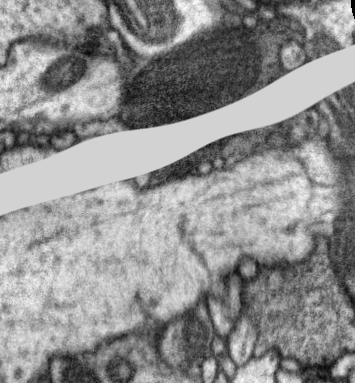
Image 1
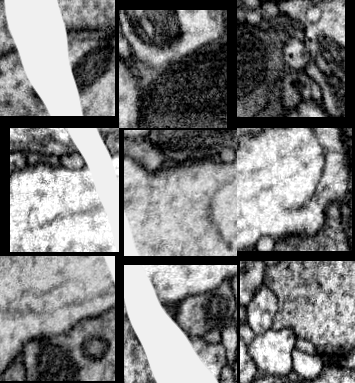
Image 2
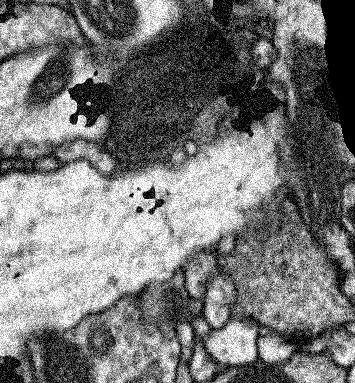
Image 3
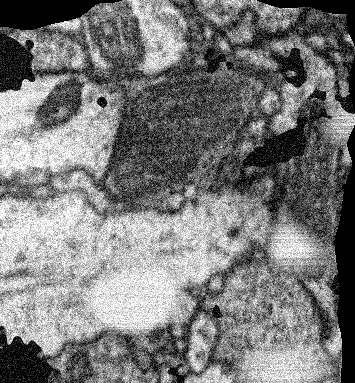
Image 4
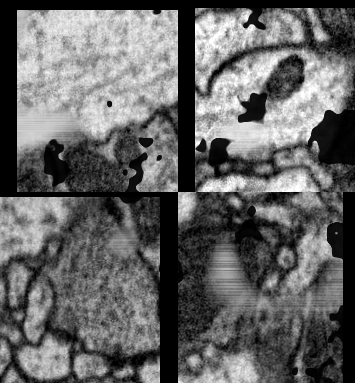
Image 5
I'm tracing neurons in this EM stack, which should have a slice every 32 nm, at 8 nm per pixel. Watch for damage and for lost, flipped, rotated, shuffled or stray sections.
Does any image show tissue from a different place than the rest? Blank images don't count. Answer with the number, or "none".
none

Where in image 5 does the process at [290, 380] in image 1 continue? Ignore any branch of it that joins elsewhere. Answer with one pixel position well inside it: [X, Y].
[84, 364]

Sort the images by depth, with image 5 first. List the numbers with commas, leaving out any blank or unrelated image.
5, 4, 3, 2, 1

